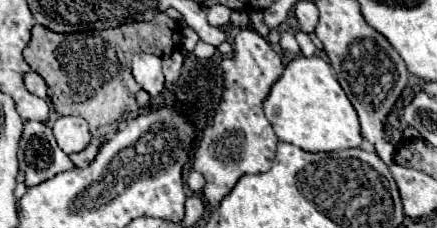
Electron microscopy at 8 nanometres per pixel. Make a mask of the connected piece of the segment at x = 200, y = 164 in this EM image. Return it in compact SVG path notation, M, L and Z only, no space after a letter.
M241 30L235 36L235 56L223 58L219 68L223 78L221 102L217 104L211 124L201 132L193 160L193 168L205 176L203 198L213 208L219 206L241 176L271 170L277 136L263 114L263 100L269 94L273 80L281 76L283 62L255 30Z

